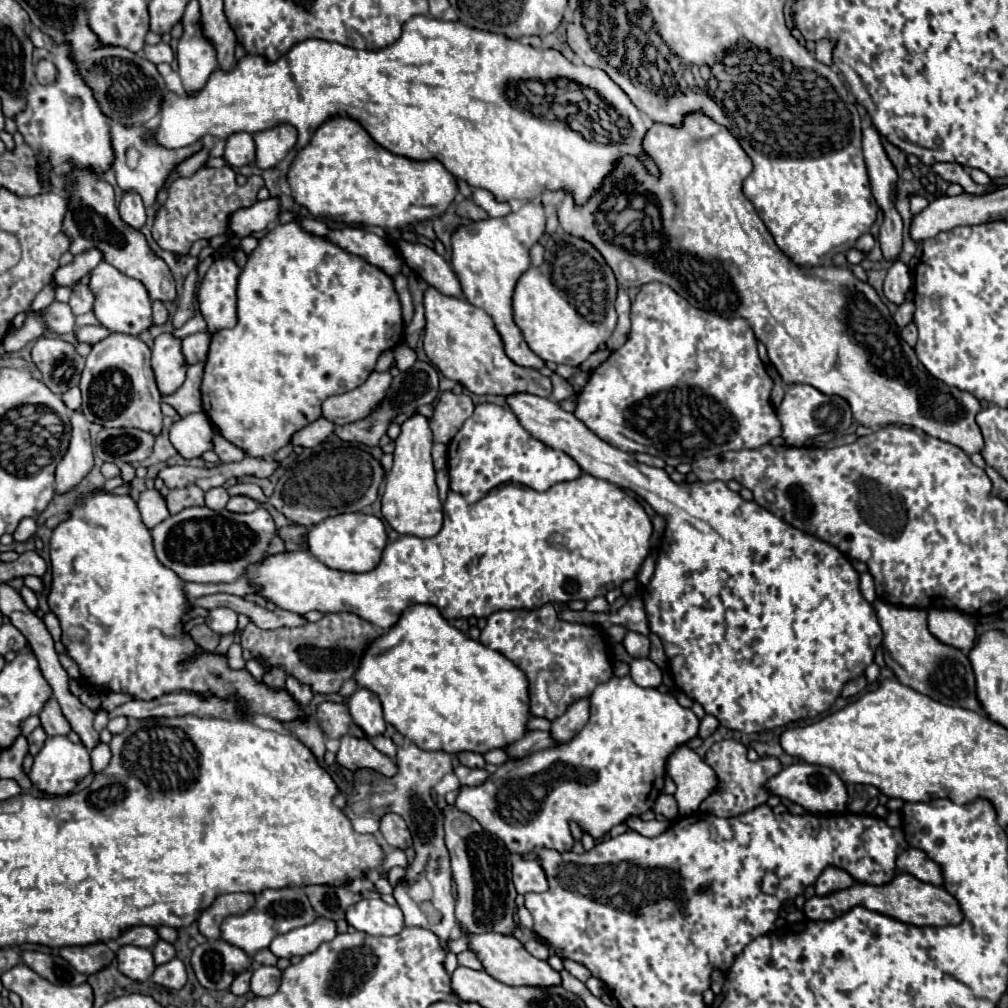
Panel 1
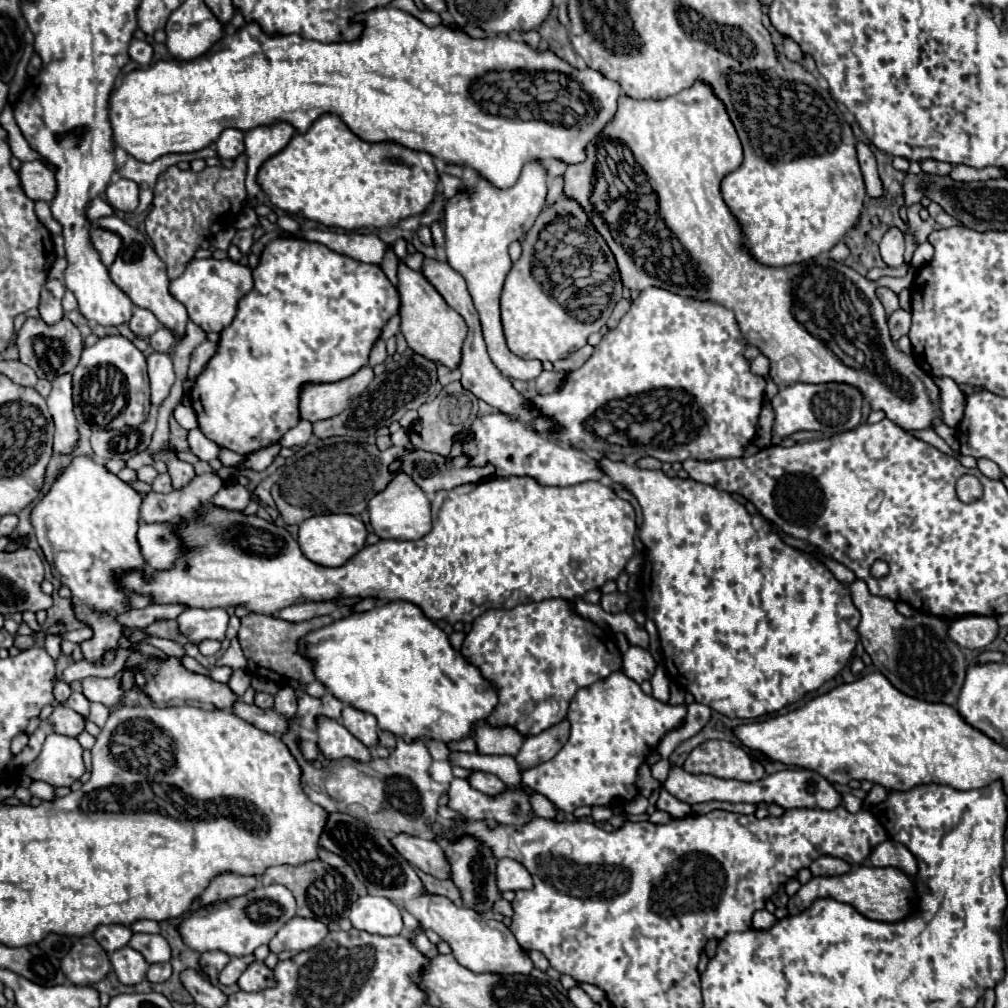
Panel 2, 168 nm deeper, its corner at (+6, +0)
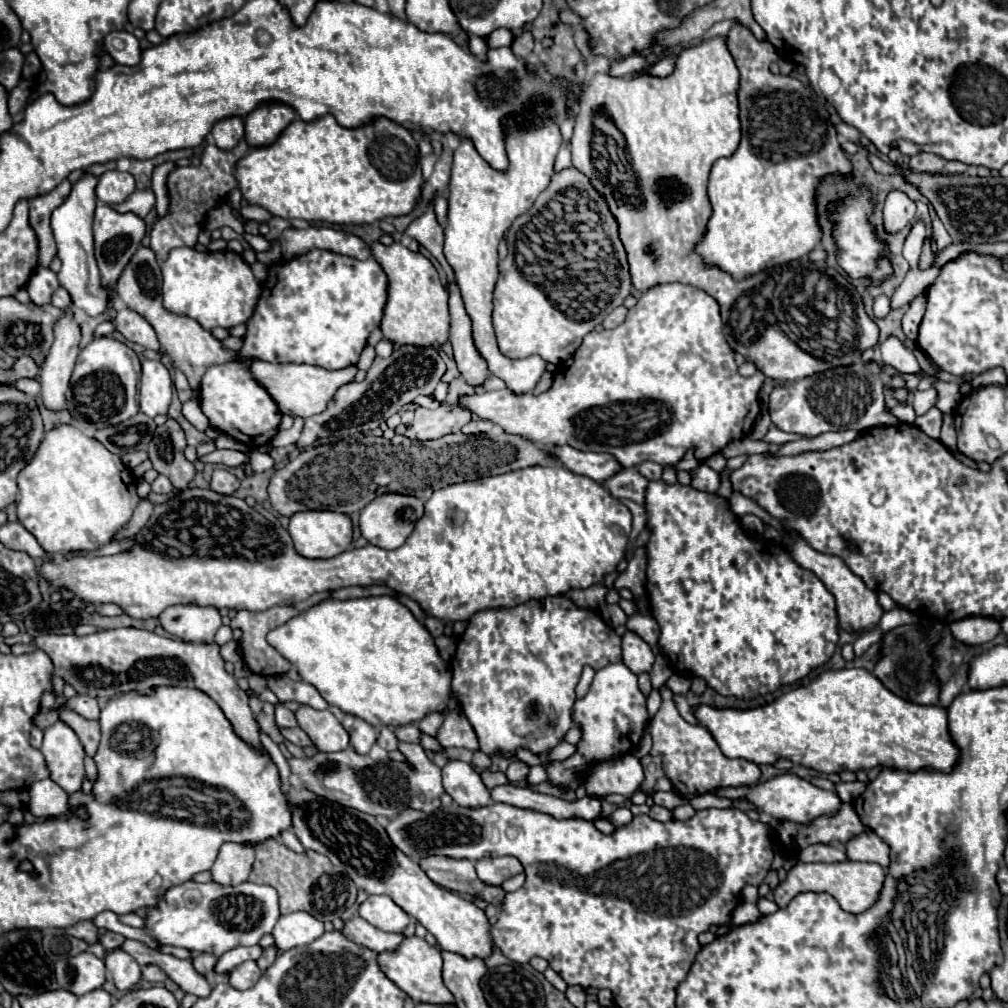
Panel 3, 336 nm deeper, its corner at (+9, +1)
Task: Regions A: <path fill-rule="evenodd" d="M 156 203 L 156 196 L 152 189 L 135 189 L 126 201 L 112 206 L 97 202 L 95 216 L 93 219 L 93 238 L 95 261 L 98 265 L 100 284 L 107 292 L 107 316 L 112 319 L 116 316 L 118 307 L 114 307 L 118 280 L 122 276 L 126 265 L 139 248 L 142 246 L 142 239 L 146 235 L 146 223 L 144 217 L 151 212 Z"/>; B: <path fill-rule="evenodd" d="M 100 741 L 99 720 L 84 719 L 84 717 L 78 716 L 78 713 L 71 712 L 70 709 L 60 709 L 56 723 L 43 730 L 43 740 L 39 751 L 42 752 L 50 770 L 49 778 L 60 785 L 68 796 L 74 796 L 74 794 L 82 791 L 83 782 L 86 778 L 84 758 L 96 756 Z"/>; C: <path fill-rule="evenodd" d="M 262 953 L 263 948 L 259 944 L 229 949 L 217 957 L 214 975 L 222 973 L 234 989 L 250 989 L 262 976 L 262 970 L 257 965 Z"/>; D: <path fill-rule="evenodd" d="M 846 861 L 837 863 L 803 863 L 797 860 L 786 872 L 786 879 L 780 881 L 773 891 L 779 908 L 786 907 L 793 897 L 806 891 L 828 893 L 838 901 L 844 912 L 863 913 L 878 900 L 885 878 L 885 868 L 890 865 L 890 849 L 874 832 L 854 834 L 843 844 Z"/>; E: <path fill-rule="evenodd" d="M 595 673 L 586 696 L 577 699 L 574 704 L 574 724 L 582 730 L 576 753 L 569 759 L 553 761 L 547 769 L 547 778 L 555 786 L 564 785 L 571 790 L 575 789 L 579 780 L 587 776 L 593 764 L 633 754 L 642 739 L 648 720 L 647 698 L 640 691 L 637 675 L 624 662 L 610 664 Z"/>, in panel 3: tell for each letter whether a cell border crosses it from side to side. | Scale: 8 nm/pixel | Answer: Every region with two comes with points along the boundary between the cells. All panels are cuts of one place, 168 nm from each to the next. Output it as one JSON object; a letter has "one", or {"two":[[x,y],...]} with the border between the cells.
{"A":{"two":[[114,208],[121,212],[135,212],[143,217]]},"B":{"two":[[58,719],[61,719],[79,738],[79,742],[86,755]]},"C":{"two":[[256,960],[244,960],[224,975]]},"D":{"two":[[846,858],[874,862],[884,868]]},"E":"one"}

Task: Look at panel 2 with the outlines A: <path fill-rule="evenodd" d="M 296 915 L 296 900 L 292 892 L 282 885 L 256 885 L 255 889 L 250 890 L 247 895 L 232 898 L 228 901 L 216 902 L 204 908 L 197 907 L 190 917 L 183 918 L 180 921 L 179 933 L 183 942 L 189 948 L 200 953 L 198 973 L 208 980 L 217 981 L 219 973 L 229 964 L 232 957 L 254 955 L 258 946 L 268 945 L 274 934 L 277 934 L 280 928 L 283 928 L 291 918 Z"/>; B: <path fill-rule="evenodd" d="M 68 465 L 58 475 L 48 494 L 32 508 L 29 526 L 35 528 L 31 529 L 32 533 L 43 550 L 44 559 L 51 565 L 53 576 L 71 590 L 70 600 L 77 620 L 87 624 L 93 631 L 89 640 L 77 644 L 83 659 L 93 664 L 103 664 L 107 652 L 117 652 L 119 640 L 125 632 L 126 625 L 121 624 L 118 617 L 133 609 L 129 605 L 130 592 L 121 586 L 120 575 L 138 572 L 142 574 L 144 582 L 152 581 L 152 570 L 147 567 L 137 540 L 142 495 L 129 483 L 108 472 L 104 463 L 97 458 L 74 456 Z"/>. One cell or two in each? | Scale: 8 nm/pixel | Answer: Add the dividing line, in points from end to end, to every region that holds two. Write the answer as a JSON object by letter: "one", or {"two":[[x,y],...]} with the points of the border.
{"A":{"two":[[200,953],[206,950],[219,949],[231,957]]},"B":"one"}

